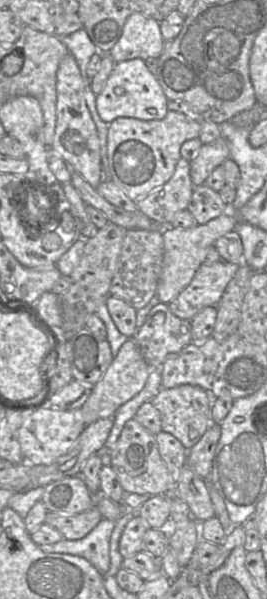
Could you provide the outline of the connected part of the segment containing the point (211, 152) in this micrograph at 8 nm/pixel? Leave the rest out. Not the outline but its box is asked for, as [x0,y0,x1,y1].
[189,137,229,186]

